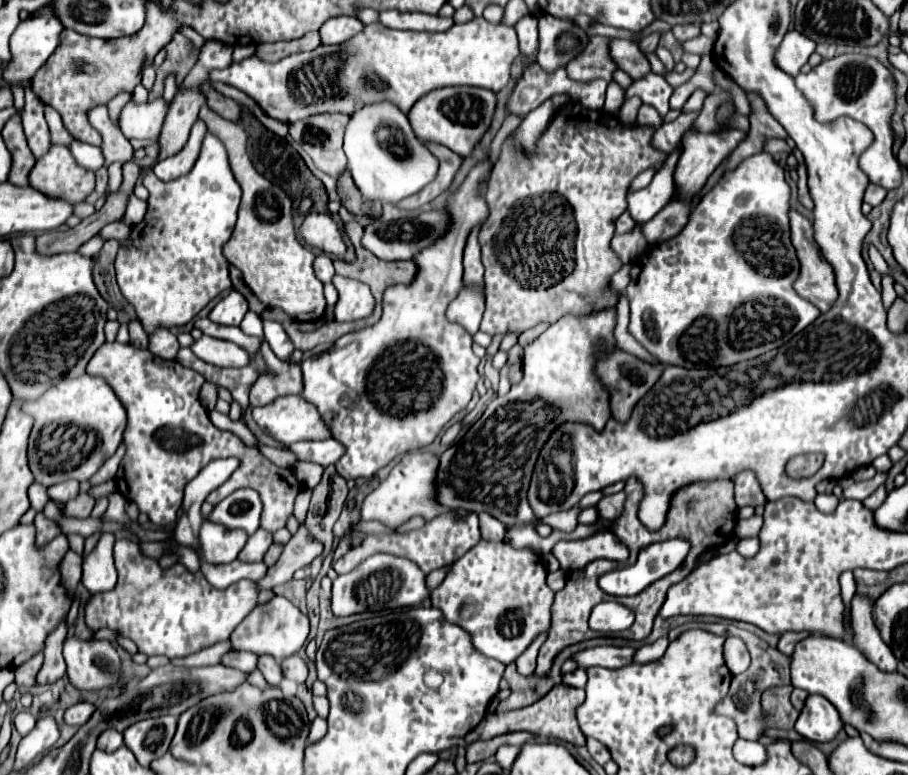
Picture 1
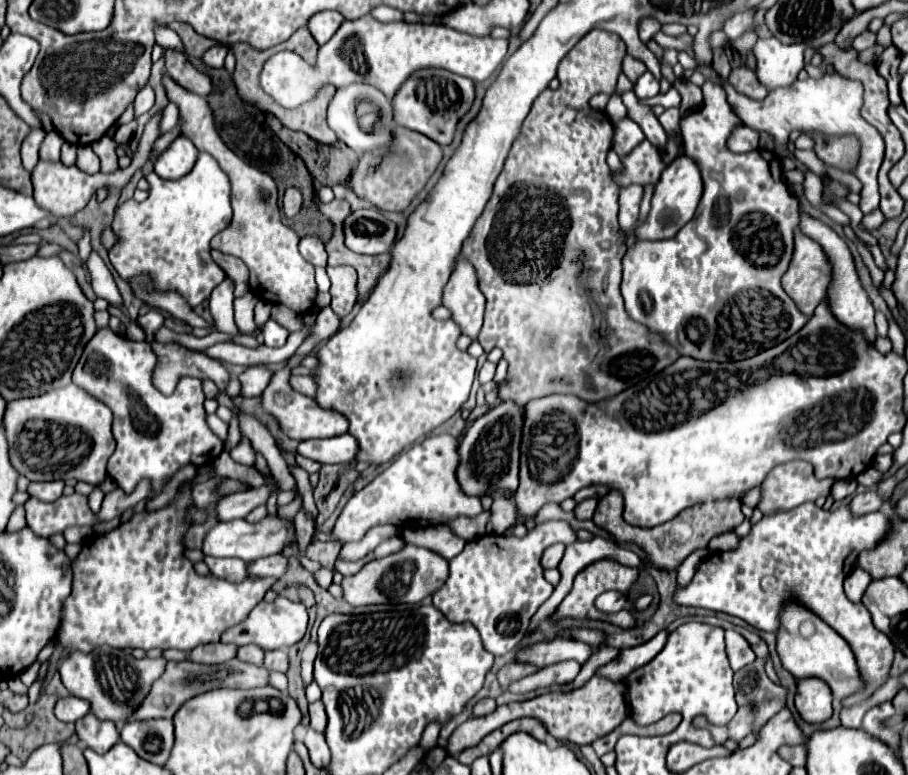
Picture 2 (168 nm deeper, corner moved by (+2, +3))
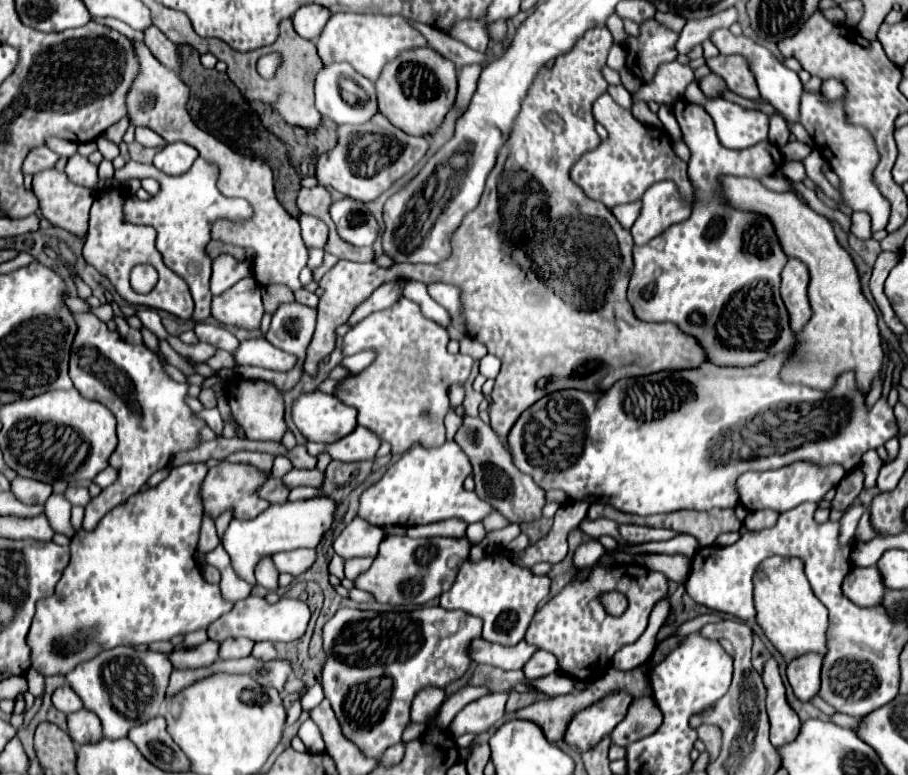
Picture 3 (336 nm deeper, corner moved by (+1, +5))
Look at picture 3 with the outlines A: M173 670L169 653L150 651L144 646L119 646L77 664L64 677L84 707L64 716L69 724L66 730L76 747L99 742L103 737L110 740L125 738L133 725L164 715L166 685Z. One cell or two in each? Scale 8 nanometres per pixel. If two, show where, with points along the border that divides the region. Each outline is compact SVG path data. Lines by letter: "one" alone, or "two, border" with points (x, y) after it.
A: two, border (84, 707), (96, 715), (100, 721), (104, 736)

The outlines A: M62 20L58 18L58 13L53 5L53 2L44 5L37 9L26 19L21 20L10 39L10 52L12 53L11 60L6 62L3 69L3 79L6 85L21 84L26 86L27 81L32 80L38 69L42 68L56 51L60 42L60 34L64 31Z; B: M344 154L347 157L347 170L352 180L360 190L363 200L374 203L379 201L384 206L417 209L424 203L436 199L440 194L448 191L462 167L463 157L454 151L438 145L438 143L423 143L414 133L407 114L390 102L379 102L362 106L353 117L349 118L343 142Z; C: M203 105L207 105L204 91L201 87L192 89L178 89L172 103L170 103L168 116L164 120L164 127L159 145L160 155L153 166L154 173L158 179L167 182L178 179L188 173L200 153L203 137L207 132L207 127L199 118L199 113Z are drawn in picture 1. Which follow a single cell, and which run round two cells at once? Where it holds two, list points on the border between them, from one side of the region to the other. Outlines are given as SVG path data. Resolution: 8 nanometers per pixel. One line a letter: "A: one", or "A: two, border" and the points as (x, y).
A: one
B: two, border (427, 144), (427, 149), (438, 160), (436, 175), (419, 192), (404, 198), (396, 205)
C: two, border (198, 117), (191, 126), (187, 139), (177, 151), (167, 157), (158, 159)

